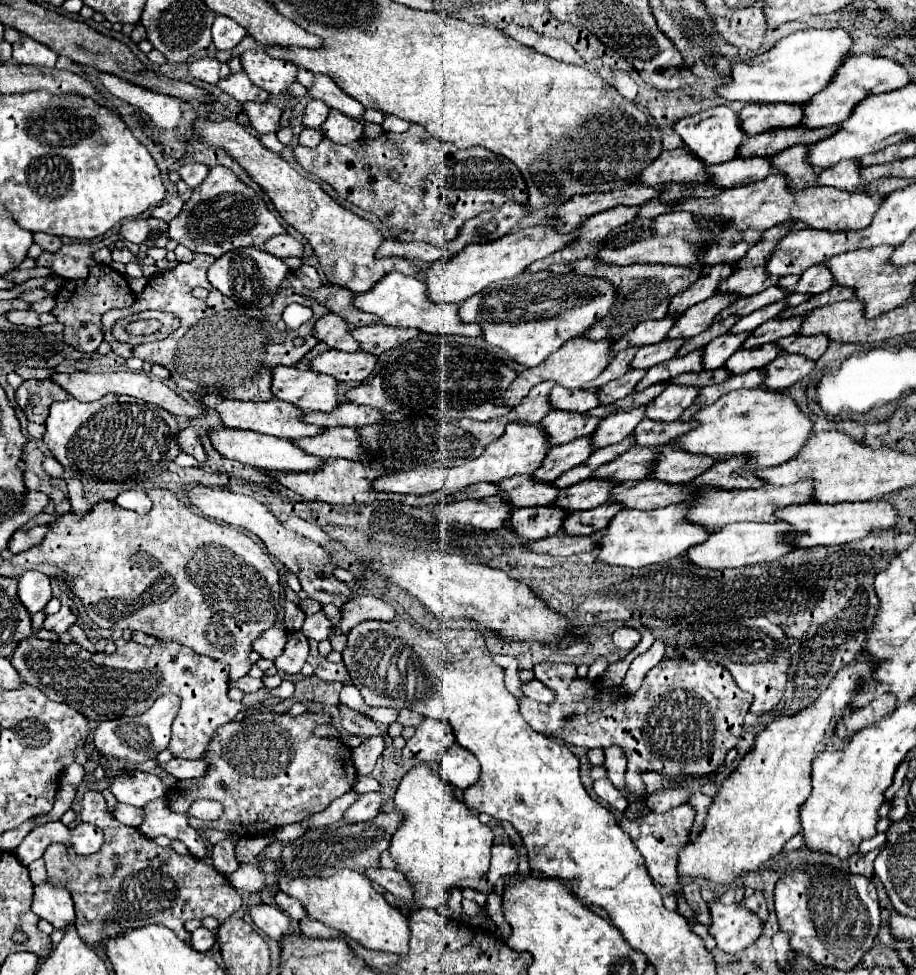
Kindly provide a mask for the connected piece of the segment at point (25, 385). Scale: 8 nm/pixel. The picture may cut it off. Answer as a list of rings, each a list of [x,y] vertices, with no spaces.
[[[26,380],[16,390],[16,402],[24,410],[30,422],[44,424],[48,416],[48,408],[54,400],[68,400],[68,392],[64,392],[52,380]]]

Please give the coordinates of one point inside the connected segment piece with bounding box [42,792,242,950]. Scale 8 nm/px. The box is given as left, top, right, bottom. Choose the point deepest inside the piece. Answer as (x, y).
(131, 882)

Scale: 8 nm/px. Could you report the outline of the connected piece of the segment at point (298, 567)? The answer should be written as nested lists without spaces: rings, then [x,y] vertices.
[[[184,484],[184,494],[192,502],[192,506],[196,506],[204,516],[232,524],[236,528],[244,528],[244,530],[256,534],[264,542],[264,546],[268,548],[268,554],[276,556],[292,574],[298,576],[304,592],[312,600],[316,600],[320,604],[332,602],[336,608],[342,608],[342,604],[352,596],[348,586],[332,576],[334,564],[328,562],[328,554],[324,552],[324,548],[316,542],[292,532],[292,530],[286,530],[274,518],[274,514],[270,510],[266,510],[266,506],[260,504],[256,498],[244,496],[244,494],[234,494],[234,492],[228,492],[222,488],[206,488],[202,484]]]

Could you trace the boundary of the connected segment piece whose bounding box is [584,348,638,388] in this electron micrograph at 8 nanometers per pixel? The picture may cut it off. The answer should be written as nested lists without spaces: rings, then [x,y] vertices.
[[[626,348],[624,352],[618,352],[618,354],[612,358],[612,362],[608,364],[608,368],[606,368],[596,380],[592,380],[592,384],[586,384],[584,388],[600,388],[600,386],[608,384],[610,380],[616,380],[616,378],[624,376],[626,370],[630,370],[630,360],[634,358],[636,350],[638,350],[638,348]]]

